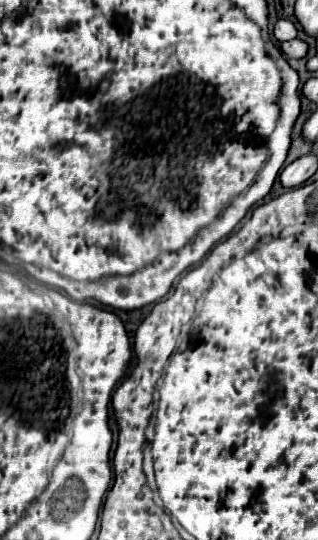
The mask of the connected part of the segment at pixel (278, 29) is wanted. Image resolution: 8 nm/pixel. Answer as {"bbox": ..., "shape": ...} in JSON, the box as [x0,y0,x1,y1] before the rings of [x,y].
{"bbox":[274,20,296,42],"shape":[[[278,20],[274,26],[274,38],[284,42],[284,40],[292,40],[296,38],[296,28],[290,20]]]}

